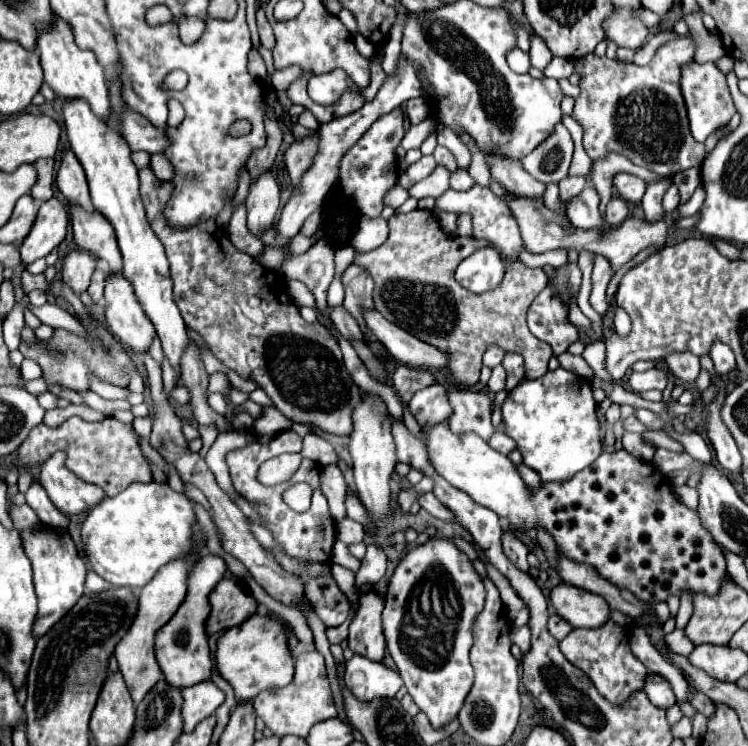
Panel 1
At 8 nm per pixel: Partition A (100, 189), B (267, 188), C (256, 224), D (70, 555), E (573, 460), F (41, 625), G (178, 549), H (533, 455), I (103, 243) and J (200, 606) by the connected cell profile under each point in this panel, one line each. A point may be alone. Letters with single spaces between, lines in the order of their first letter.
A
B C
D F
E H
G
I
J

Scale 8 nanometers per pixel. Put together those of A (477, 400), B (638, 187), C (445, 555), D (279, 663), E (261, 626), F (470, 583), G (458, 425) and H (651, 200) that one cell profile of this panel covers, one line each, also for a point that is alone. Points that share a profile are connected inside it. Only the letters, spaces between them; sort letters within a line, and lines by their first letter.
A G
B
C F
D E
H

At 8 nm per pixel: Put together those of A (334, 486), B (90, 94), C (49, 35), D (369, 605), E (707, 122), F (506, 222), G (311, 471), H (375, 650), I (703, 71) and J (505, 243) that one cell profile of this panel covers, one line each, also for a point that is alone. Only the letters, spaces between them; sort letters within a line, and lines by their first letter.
A
B C
D H
E I
F J
G

